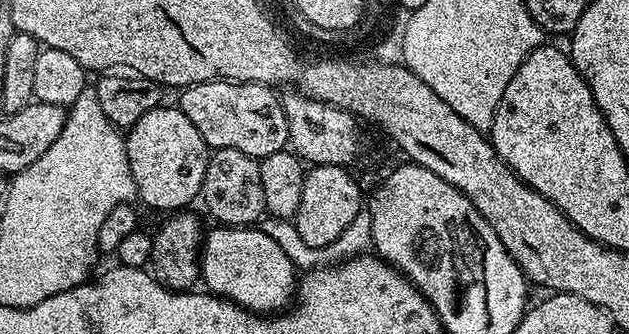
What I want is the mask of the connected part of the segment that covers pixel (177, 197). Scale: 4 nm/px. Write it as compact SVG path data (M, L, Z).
M159 106L142 115L127 129L124 145L139 203L172 214L187 209L188 203L199 197L210 149L179 106Z

